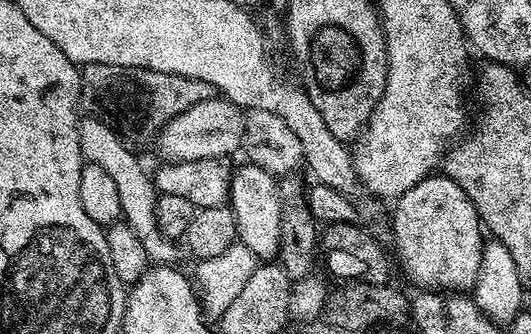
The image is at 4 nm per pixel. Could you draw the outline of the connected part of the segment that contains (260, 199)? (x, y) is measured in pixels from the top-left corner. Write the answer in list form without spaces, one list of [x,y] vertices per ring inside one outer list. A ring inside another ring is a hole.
[[[243,162],[231,174],[229,207],[235,216],[235,235],[238,243],[253,250],[256,261],[271,262],[278,257],[281,238],[281,198],[279,180],[270,176],[261,166]]]

